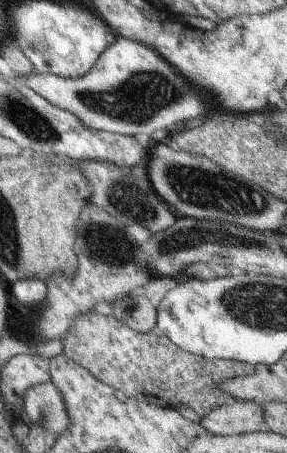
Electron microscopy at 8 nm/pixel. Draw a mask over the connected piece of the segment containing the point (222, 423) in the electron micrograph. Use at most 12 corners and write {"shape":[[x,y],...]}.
{"shape":[[235,400],[201,423],[212,434],[266,430],[263,403]]}

